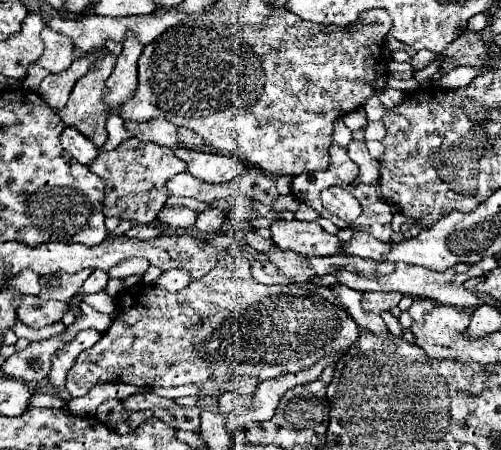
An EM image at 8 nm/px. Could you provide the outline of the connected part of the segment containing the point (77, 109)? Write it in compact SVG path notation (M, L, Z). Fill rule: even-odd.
M111 52L102 54L100 60L96 60L96 64L92 66L92 70L88 70L88 74L84 74L76 84L74 84L74 90L70 94L70 100L66 104L64 110L58 112L60 120L66 124L66 126L72 126L76 128L78 132L82 132L88 140L92 140L92 144L96 144L98 148L104 146L106 142L106 118L110 116L110 112L106 110L106 104L102 102L102 90L104 90L104 84L106 84L106 78L112 74L112 68L116 64L117 57Z

